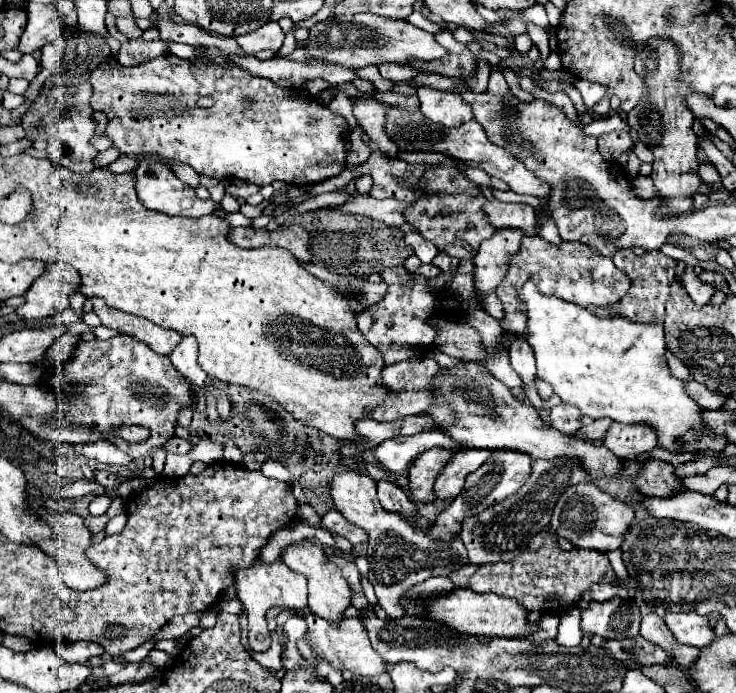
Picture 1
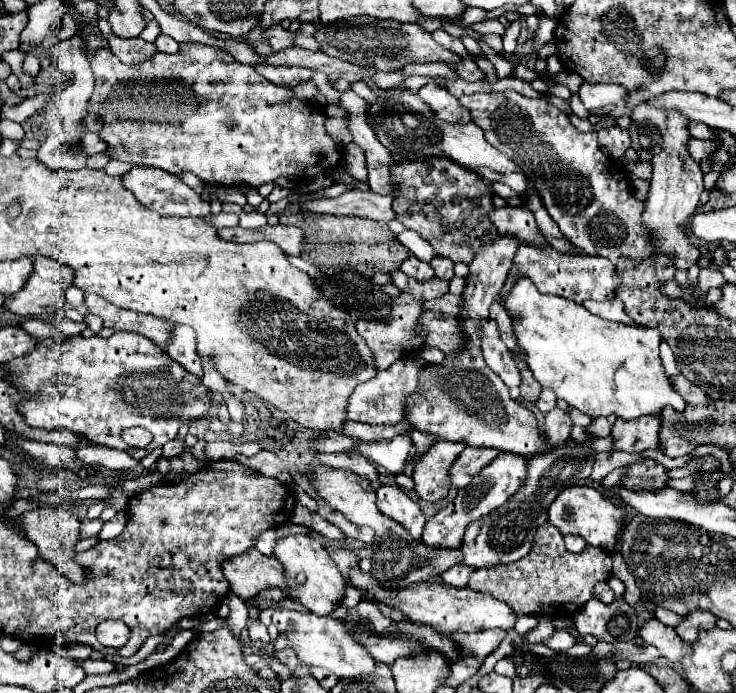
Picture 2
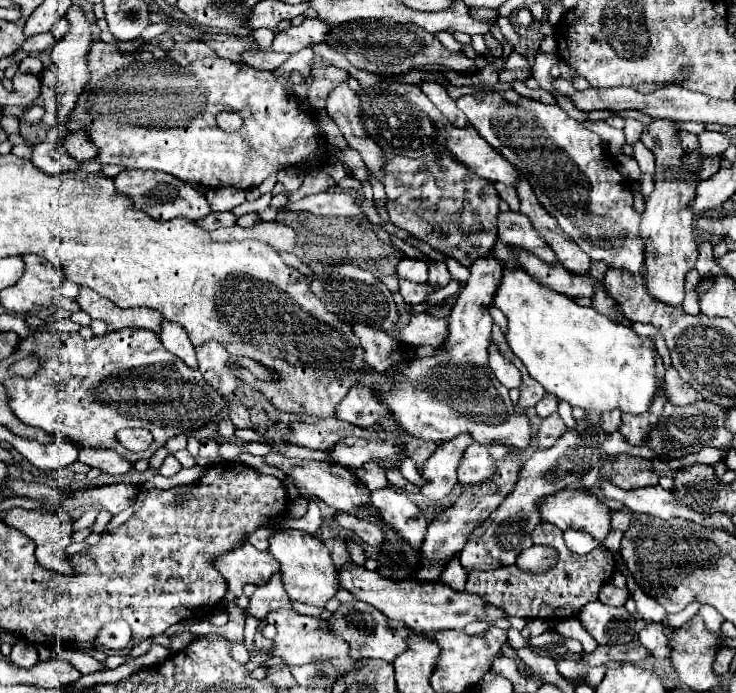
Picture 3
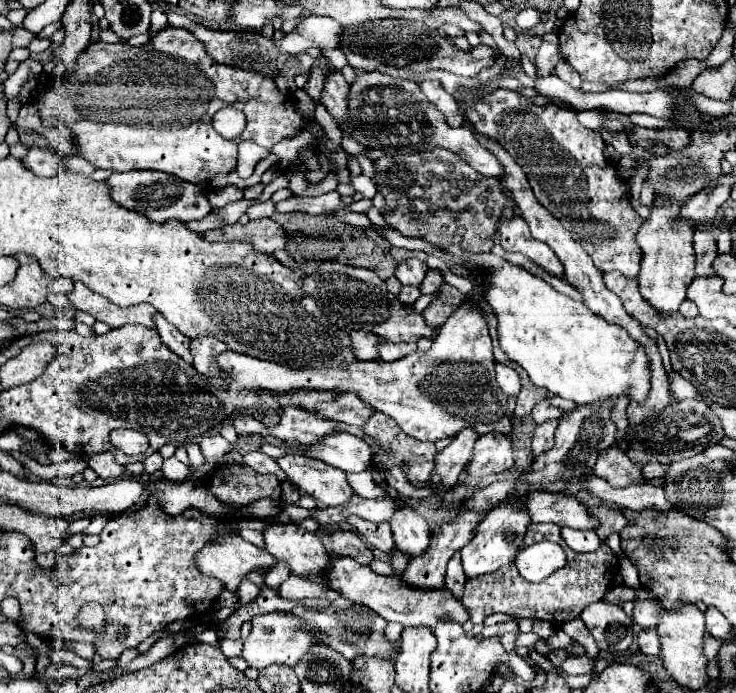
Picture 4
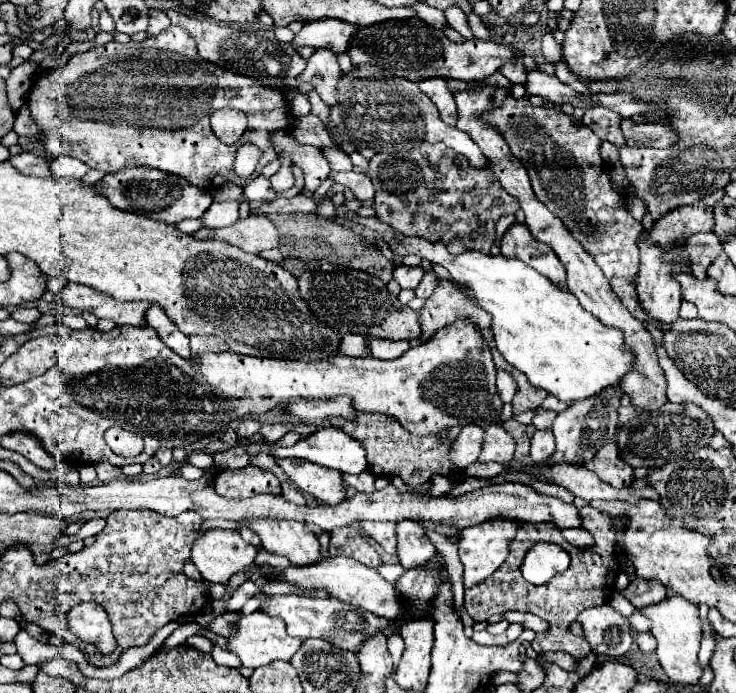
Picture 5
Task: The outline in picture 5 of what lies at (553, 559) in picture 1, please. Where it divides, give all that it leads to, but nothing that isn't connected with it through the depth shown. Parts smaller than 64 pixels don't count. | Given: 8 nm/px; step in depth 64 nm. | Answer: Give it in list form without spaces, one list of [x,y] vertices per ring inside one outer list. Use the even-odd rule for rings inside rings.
[[[592,506],[580,508],[580,516],[582,516],[582,528],[586,528],[594,536],[594,546],[580,548],[580,546],[566,542],[564,538],[560,538],[560,528],[556,528],[554,524],[548,524],[548,522],[522,524],[516,532],[516,538],[510,542],[508,560],[496,570],[496,574],[492,574],[492,580],[486,580],[486,586],[468,590],[468,600],[464,606],[466,606],[468,614],[472,616],[472,620],[486,622],[492,614],[504,614],[506,610],[526,610],[526,612],[540,616],[542,620],[546,620],[550,624],[546,632],[542,632],[534,638],[534,642],[532,642],[534,650],[562,650],[574,658],[588,656],[590,654],[588,642],[584,638],[576,638],[570,632],[570,624],[576,620],[576,616],[582,610],[590,608],[590,606],[600,606],[610,600],[610,596],[614,592],[614,580],[620,570],[620,558],[614,552],[614,534],[616,534],[614,518],[610,514],[594,510]],[[540,540],[560,544],[570,554],[572,562],[566,572],[554,576],[548,584],[534,586],[522,578],[520,566],[522,566],[526,552]]]

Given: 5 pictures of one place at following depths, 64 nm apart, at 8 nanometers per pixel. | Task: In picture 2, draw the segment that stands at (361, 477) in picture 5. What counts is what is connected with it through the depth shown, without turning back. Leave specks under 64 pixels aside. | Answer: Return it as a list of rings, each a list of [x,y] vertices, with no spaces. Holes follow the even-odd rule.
[[[380,486],[376,490],[376,506],[380,512],[392,520],[396,520],[400,526],[408,530],[408,534],[414,540],[422,538],[422,530],[426,524],[426,518],[418,504],[398,486]]]

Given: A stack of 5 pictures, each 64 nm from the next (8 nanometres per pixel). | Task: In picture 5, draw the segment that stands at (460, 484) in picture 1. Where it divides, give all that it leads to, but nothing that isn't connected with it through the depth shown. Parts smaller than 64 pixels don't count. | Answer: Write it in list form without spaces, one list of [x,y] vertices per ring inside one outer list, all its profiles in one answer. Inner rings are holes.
[[[492,424],[492,428],[486,428],[486,438],[484,438],[484,446],[478,462],[494,460],[494,462],[506,464],[512,460],[514,450],[516,450],[514,436],[504,426]]]

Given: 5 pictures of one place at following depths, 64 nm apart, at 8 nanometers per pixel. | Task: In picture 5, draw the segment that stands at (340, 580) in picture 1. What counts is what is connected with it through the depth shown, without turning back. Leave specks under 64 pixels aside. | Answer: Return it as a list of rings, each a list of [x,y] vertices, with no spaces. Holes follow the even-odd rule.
[[[244,518],[240,522],[260,536],[262,548],[286,556],[292,564],[304,566],[322,560],[318,538],[304,522],[272,518]]]

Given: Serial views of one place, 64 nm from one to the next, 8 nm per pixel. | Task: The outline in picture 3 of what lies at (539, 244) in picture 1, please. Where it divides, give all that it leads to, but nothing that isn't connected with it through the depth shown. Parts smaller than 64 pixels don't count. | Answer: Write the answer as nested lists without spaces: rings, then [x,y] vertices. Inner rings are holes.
[[[518,252],[518,260],[520,260],[520,266],[528,274],[532,274],[540,284],[544,284],[556,292],[562,292],[570,298],[580,298],[580,296],[590,298],[594,294],[592,282],[594,280],[602,282],[604,272],[608,270],[604,262],[592,262],[590,276],[574,276],[568,270],[564,270],[564,266],[560,262],[556,266],[548,266],[530,252]]]

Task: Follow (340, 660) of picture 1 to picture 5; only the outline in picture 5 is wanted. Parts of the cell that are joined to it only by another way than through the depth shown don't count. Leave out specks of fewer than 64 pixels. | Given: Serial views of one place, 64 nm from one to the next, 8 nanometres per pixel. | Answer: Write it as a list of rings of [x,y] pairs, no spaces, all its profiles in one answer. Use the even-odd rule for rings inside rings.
[[[252,612],[248,616],[240,616],[240,620],[234,624],[232,628],[232,636],[226,638],[228,642],[228,650],[232,654],[236,654],[242,662],[242,666],[246,668],[260,668],[264,664],[270,664],[272,660],[286,660],[290,662],[292,654],[300,648],[302,640],[300,638],[292,638],[286,634],[286,626],[282,620],[272,618],[264,612]]]

